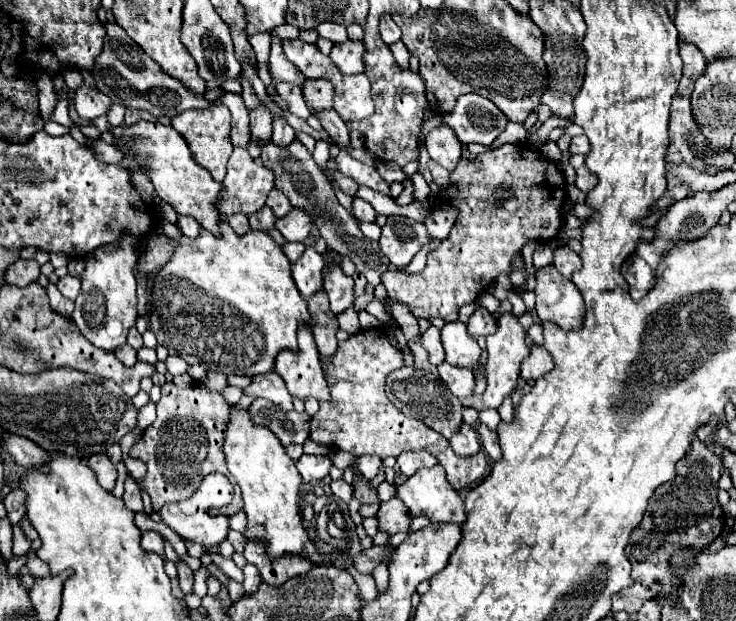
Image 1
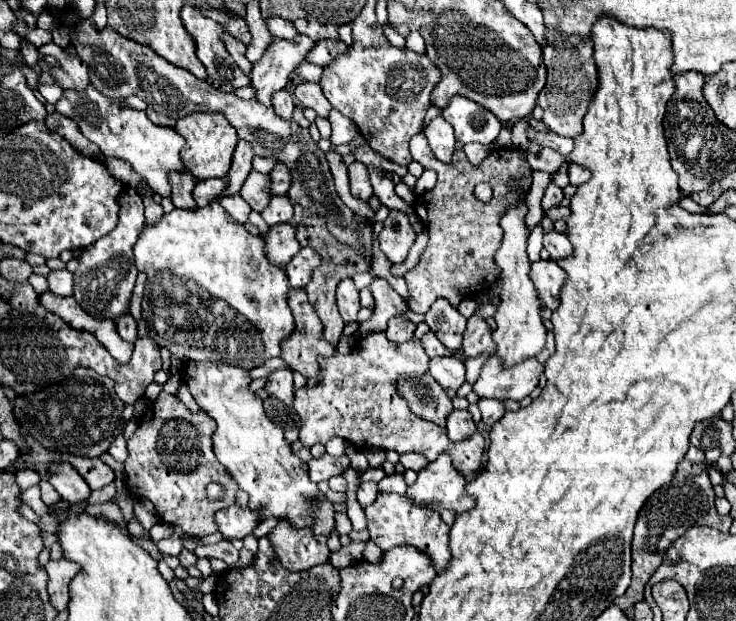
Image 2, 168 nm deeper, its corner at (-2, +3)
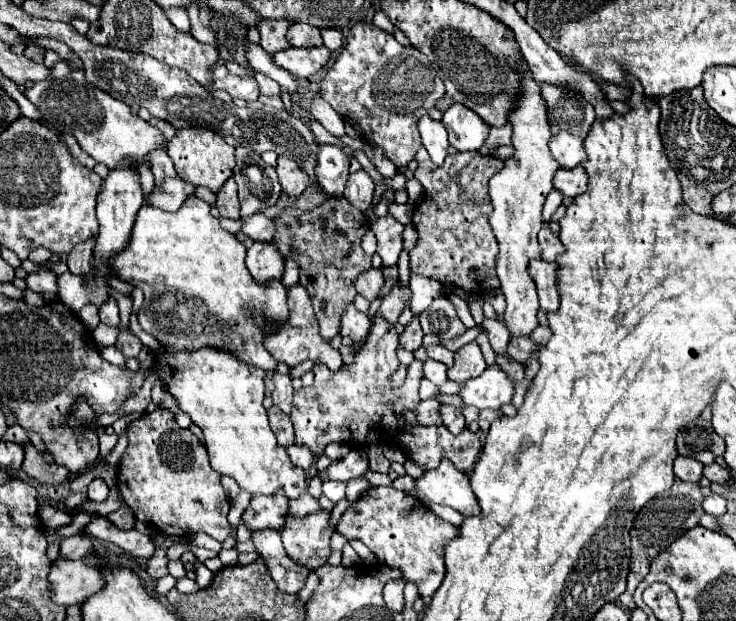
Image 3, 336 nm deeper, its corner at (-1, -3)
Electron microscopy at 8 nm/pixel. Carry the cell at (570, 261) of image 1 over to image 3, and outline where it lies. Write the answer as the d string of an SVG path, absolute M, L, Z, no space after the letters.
M544 224L542 230L538 232L538 242L542 248L542 260L546 260L546 262L554 262L556 256L560 256L566 250L564 244L560 242L560 238L550 232L548 224Z

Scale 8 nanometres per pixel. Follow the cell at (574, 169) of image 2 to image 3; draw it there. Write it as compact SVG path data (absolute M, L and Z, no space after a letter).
M576 166L572 170L564 170L560 168L554 174L554 188L558 188L564 196L578 196L586 190L588 186L588 174L584 172L582 166Z

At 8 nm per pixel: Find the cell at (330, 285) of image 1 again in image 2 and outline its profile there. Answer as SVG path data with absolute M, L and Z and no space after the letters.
M351 278L343 280L337 286L337 304L339 304L339 312L341 312L341 318L345 320L345 324L357 322L357 312L361 306L359 306L359 292Z

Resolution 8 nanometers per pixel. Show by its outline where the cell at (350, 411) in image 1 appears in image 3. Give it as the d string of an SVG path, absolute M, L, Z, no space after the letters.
M382 318L374 320L374 326L368 334L364 348L354 356L352 364L344 364L338 372L332 372L326 364L316 362L314 384L310 388L302 388L294 392L294 408L292 408L292 424L296 430L296 444L310 448L310 452L318 458L324 454L326 444L340 442L352 448L362 448L368 442L368 430L376 428L380 434L390 434L392 442L396 442L402 452L418 466L430 470L446 458L460 470L470 472L476 464L476 454L480 454L480 438L472 434L468 428L452 436L444 426L420 426L410 424L404 416L406 410L414 410L418 406L418 388L422 380L422 360L412 360L406 368L406 380L400 388L392 386L392 374L400 368L398 360L398 332L394 326Z

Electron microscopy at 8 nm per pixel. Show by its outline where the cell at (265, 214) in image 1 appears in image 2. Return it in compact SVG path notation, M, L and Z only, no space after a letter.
M251 170L241 192L243 200L257 212L263 212L271 200L271 178L269 174L261 174L257 170Z

